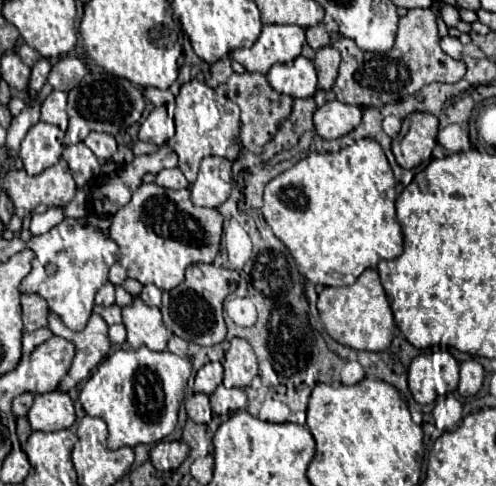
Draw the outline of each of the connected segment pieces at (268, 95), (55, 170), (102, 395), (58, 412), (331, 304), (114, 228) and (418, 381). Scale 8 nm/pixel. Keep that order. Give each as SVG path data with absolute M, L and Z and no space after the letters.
M248 71L242 75L232 73L232 77L228 79L228 97L240 105L240 111L242 111L240 141L242 141L242 147L250 153L262 153L266 141L274 137L282 121L286 121L286 117L292 113L292 105L294 105L294 99L290 95L276 93L262 73L248 73Z
M64 159L40 175L28 175L24 169L10 169L4 177L4 191L14 203L14 215L24 219L36 205L66 207L74 197L74 177Z
M118 349L108 355L82 387L80 401L88 415L100 417L108 425L108 447L134 447L138 443L158 443L170 435L178 423L178 409L192 365L170 351Z
M52 391L36 395L34 405L28 411L32 431L60 431L74 423L74 405L66 391Z
M366 269L354 285L324 287L318 295L318 311L326 333L340 345L354 347L358 351L386 351L392 343L394 317L380 277L374 269Z
M142 183L132 199L112 217L110 237L118 243L118 263L126 267L128 277L140 281L142 285L156 285L162 291L170 291L184 281L184 271L192 263L212 263L220 253L222 237L222 215L216 209L196 207L190 201L188 189L166 189L156 183Z
M445 350L421 354L408 367L408 387L420 405L432 403L439 395L456 390L458 363Z

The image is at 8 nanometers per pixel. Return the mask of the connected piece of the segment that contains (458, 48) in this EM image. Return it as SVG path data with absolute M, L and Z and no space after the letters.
M444 37L442 41L440 41L440 47L442 47L442 51L444 53L448 53L450 57L454 57L454 59L462 59L462 43L458 41L458 39L454 39L454 37Z

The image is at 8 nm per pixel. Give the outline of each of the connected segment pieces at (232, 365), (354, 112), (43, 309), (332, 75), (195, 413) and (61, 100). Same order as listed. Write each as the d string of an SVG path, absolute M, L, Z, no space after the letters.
M234 337L224 355L224 387L248 387L258 375L256 353L246 339Z
M326 101L314 113L316 133L324 139L338 139L356 129L362 121L362 107L340 101Z
M22 295L22 319L24 319L24 331L32 333L36 329L48 327L48 315L50 309L46 301L38 295Z
M322 47L318 49L314 57L314 67L318 71L318 89L330 91L332 85L336 83L338 77L338 67L340 67L340 53L334 47Z
M194 393L192 397L188 397L186 411L188 411L188 417L196 423L210 423L210 419L212 419L208 395L204 395L204 393Z
M52 91L44 103L42 103L42 115L40 121L58 125L62 131L68 127L68 115L66 115L66 93Z

